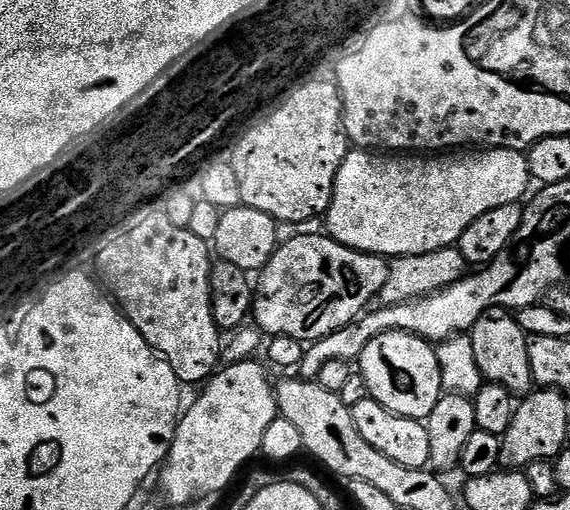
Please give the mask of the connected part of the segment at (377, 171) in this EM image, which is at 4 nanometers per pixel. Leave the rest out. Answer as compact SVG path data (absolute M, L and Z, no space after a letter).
M494 147L491 149L476 149L471 153L461 155L464 155L461 159L448 159L452 157L389 157L384 153L373 153L363 149L349 150L348 156L344 158L336 174L336 184L332 190L332 204L326 212L327 234L331 238L337 239L342 245L352 247L355 251L362 251L365 255L378 255L381 257L429 255L435 251L440 251L444 247L459 244L462 233L466 233L466 229L470 229L470 225L474 221L478 221L478 217L482 217L482 213L490 213L490 209L498 209L498 205L520 203L529 194L528 183L530 184L530 176L528 174L528 156L525 152L511 151L505 147Z

